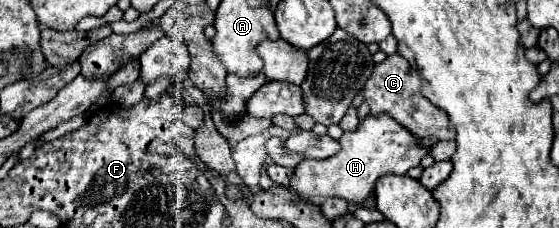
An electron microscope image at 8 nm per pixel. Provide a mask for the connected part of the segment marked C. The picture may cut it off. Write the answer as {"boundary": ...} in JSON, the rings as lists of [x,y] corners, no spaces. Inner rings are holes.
{"boundary":[[[393,53],[383,63],[375,65],[373,75],[367,79],[367,83],[363,87],[363,97],[365,97],[365,103],[371,109],[371,115],[383,115],[383,113],[387,113],[399,125],[403,125],[407,131],[411,131],[415,137],[437,137],[441,141],[453,139],[455,131],[449,125],[447,113],[443,113],[439,107],[431,105],[421,95],[421,89],[419,87],[421,87],[419,73],[407,63],[407,59],[403,59],[399,53]],[[417,121],[431,121],[431,125],[427,129],[423,129],[423,127],[417,125]]]}

